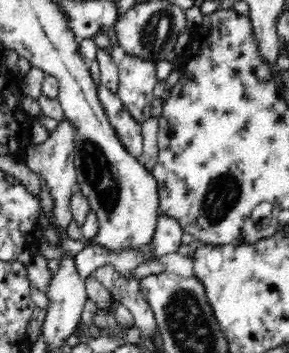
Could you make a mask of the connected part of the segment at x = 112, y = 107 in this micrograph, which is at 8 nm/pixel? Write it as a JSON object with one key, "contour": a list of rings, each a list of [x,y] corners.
{"contour":[[[92,60],[88,65],[88,71],[97,84],[97,98],[104,108],[109,124],[112,125],[118,139],[134,157],[139,158],[143,152],[143,137],[141,125],[133,120],[131,114],[126,111],[120,98],[107,89],[101,81],[101,74],[97,60]]]}

